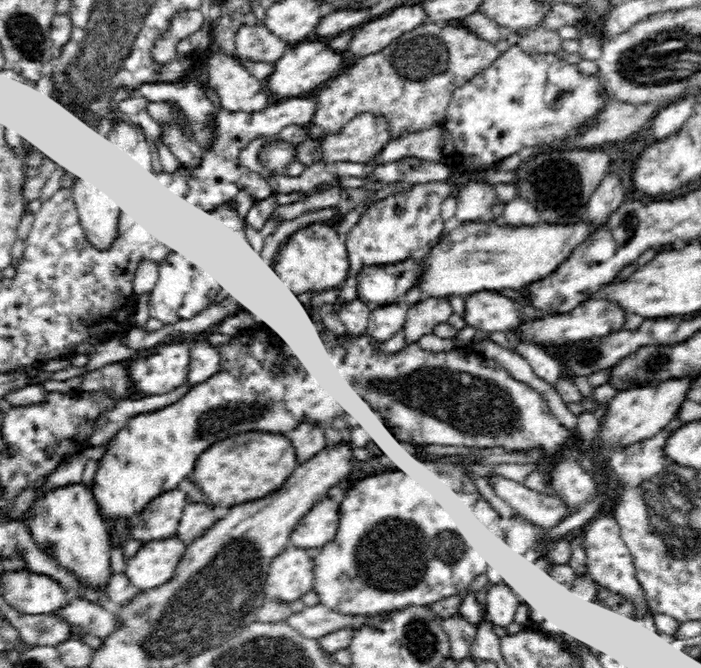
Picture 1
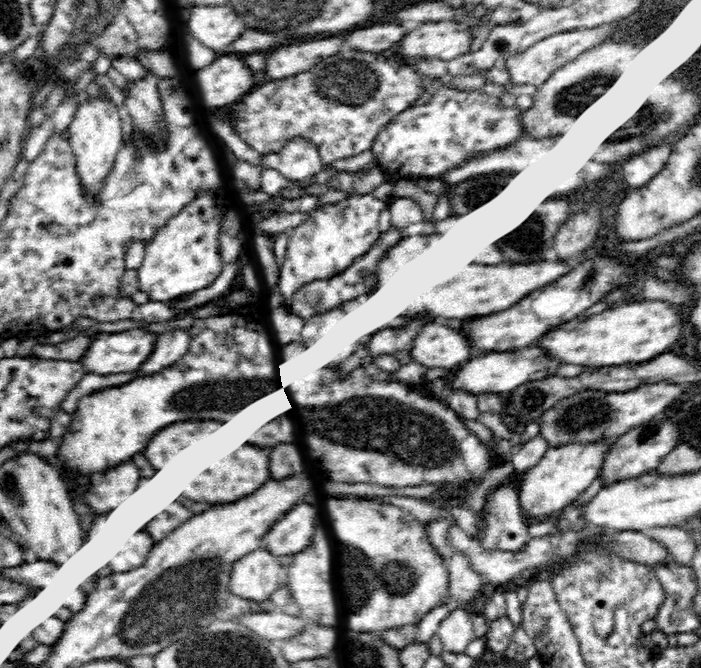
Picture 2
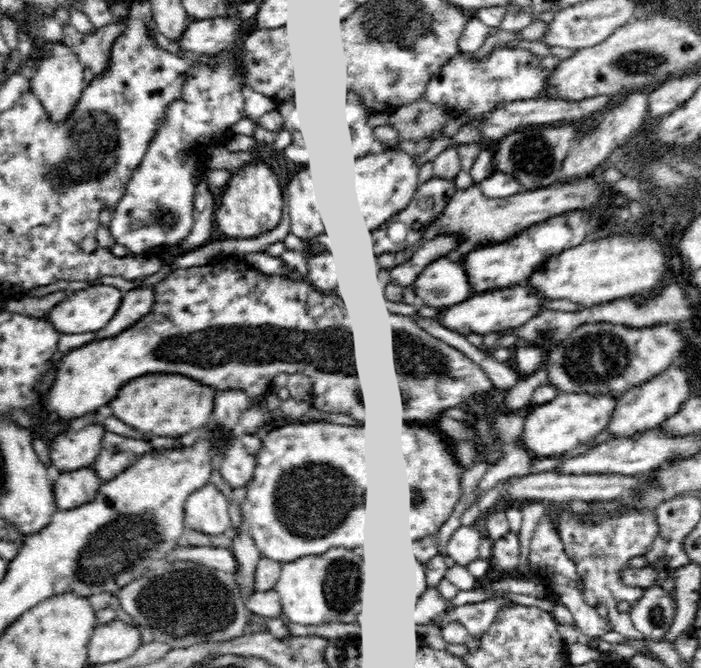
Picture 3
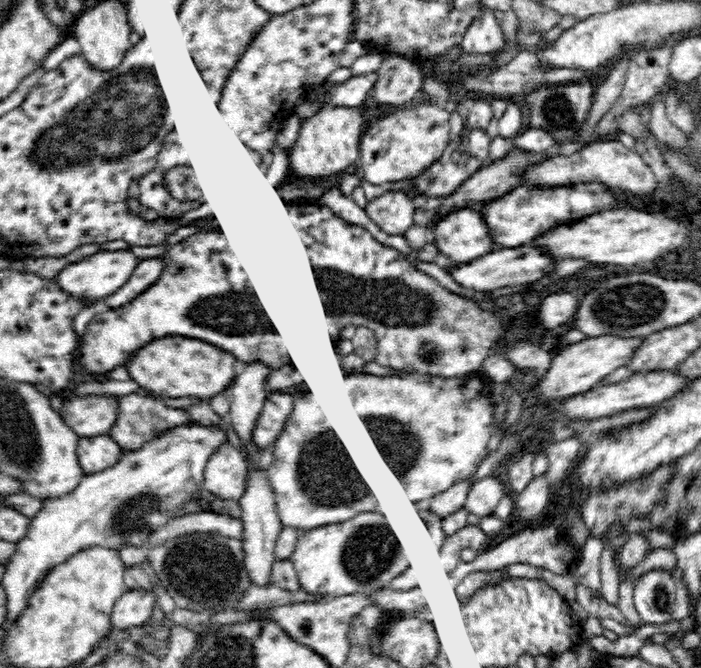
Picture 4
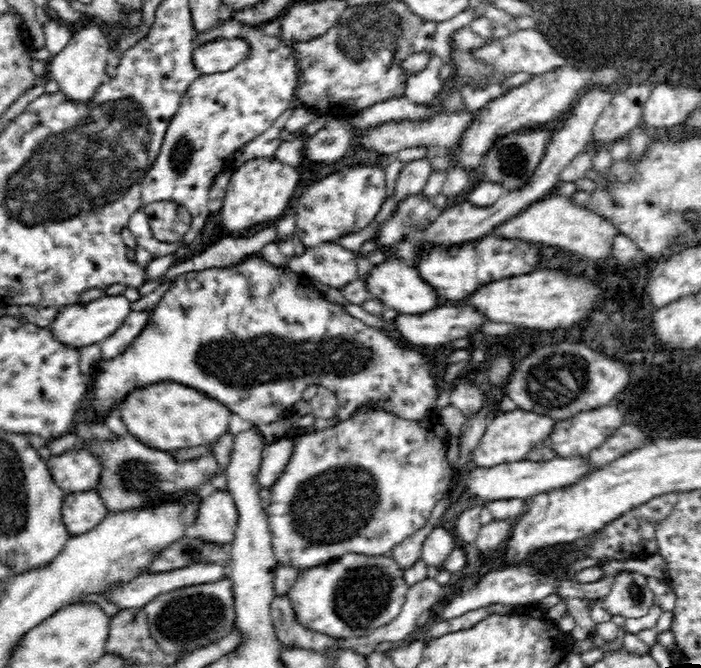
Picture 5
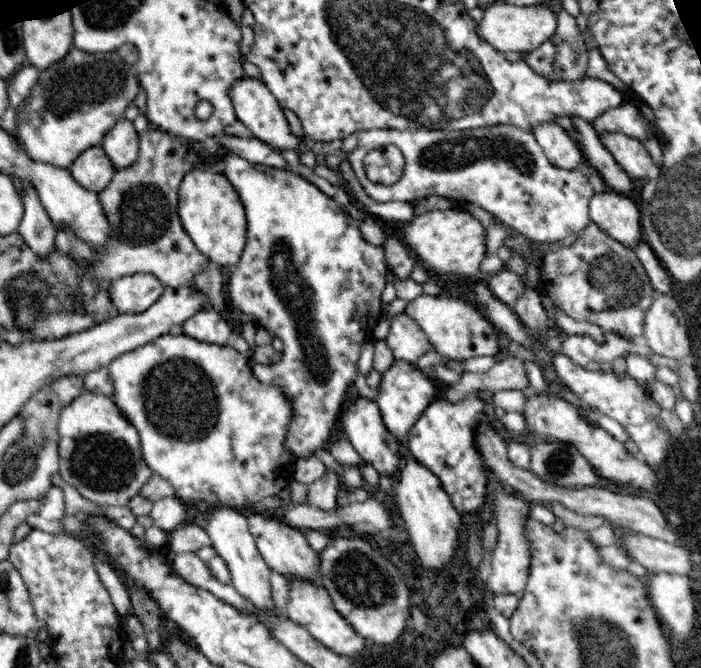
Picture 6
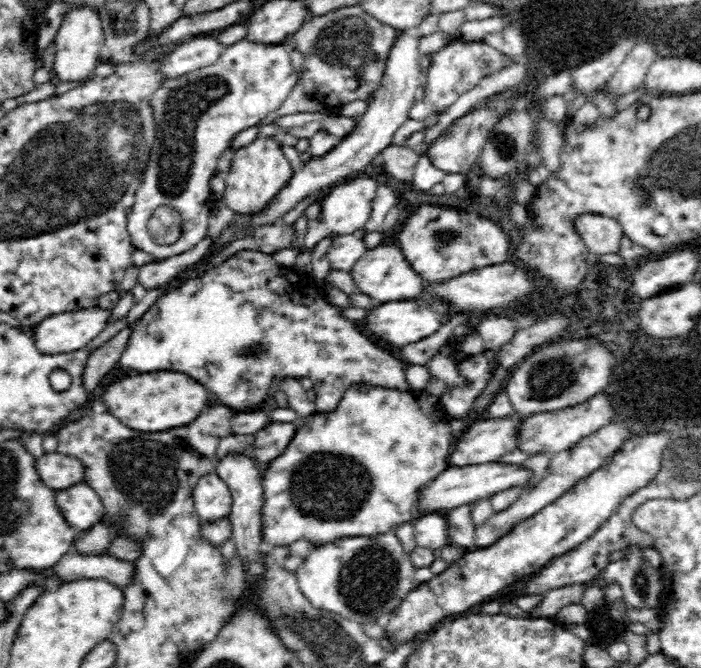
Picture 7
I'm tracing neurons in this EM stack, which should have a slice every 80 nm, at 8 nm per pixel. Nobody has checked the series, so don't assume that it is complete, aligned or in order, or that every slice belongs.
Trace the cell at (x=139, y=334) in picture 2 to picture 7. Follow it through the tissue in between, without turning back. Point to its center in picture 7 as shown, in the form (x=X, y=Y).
(x=71, y=331)

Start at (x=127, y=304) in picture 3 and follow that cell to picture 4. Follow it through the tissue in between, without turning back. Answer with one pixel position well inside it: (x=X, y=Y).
(x=148, y=272)

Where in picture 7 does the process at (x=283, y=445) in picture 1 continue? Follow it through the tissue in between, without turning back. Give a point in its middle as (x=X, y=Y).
(x=154, y=402)

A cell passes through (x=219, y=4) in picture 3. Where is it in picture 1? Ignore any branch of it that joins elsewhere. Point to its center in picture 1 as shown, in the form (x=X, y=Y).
(x=254, y=42)

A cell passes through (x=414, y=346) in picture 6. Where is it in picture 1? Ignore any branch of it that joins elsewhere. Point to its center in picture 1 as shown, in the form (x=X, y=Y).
(x=382, y=325)

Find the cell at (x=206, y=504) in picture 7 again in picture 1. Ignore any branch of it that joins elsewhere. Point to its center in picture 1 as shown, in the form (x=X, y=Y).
(x=290, y=579)

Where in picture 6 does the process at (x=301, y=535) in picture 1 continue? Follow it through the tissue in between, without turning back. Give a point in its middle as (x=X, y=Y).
(x=209, y=326)

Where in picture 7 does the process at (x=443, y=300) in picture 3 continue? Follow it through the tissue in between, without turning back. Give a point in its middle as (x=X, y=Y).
(x=382, y=274)

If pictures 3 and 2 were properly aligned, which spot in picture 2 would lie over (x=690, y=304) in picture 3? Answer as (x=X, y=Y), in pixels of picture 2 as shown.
(x=678, y=370)

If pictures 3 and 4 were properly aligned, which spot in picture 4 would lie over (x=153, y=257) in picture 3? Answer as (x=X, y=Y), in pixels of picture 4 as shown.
(x=171, y=220)

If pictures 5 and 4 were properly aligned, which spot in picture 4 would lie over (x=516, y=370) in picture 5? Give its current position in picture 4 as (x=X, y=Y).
(x=576, y=306)

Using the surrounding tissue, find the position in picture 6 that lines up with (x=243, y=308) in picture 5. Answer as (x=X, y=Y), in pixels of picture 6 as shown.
(x=332, y=264)

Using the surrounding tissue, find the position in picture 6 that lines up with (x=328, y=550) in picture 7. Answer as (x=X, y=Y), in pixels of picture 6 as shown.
(x=121, y=417)

